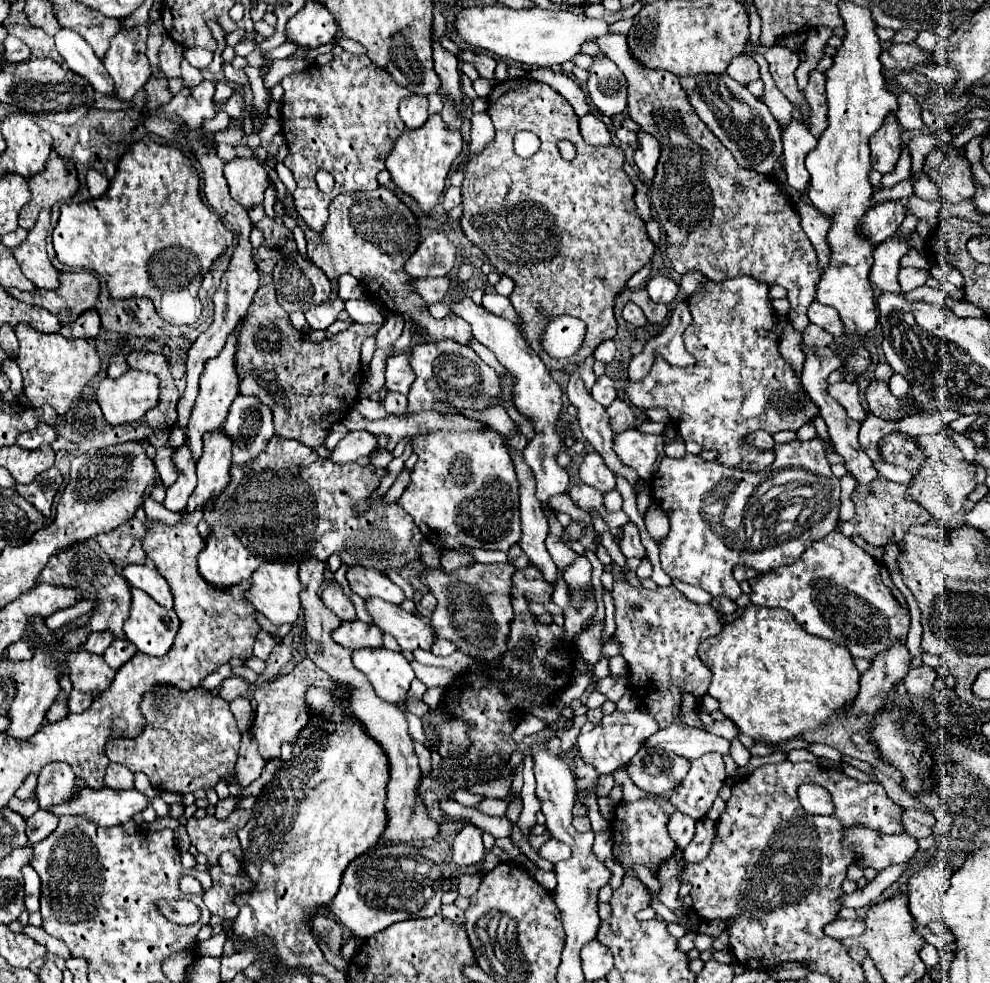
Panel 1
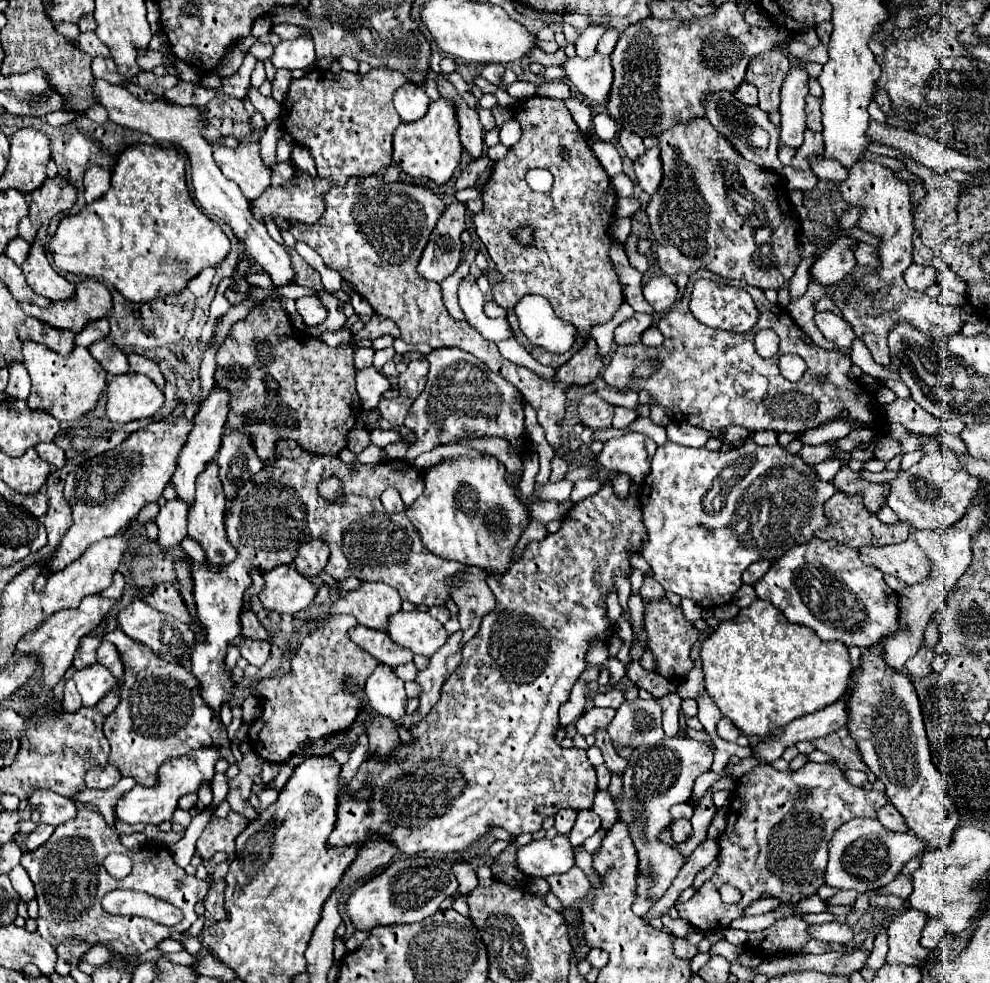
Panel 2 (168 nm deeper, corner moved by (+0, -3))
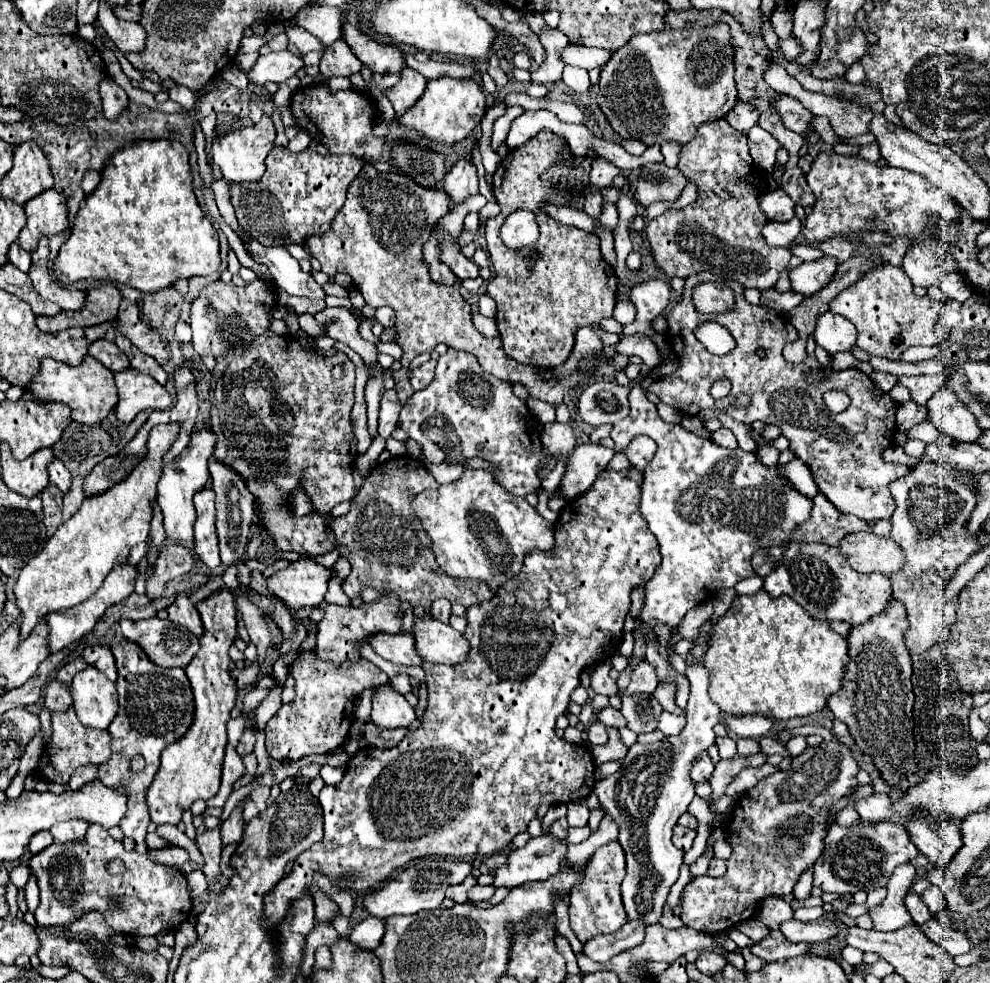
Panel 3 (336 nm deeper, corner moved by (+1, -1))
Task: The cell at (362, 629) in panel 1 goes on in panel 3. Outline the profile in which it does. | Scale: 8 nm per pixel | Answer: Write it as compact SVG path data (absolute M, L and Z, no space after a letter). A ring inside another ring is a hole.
M375 634L371 636L369 644L381 658L393 664L403 664L403 666L423 664L423 660L415 650L415 638L411 634Z

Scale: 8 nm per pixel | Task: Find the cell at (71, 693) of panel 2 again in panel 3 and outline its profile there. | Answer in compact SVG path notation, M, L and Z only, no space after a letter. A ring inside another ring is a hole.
M53 680L45 690L45 708L49 712L67 712L71 704L73 704L71 692L63 684Z

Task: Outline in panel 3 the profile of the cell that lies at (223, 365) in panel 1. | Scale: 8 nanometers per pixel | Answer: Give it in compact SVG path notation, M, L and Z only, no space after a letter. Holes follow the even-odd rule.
M199 430L193 434L189 446L177 456L173 458L169 464L165 464L163 468L163 476L157 484L157 504L161 508L163 514L163 526L165 526L165 534L167 540L179 542L181 546L185 546L187 550L191 550L195 562L199 560L199 556L193 550L193 522L195 522L195 506L193 506L193 494L197 494L199 490L205 488L207 478L209 478L209 470L207 470L207 458L211 458L215 450L215 434L211 430Z

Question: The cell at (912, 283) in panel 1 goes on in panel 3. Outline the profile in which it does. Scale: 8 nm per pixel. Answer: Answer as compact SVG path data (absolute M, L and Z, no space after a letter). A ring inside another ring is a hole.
M819 152L805 180L817 202L805 220L803 234L811 244L849 232L885 232L893 238L907 238L909 248L903 258L903 270L915 286L939 284L943 276L945 254L955 244L957 224L961 222L959 206L943 194L923 174L881 166L861 156L837 152Z

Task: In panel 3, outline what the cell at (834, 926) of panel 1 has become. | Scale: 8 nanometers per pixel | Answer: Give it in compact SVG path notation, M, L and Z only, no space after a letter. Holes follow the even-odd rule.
M819 918L815 922L799 922L799 920L787 920L781 924L779 928L783 932L783 936L793 942L807 942L807 944L815 944L815 942L823 942L823 940L831 940L837 934L837 926L835 922L827 920L827 918Z

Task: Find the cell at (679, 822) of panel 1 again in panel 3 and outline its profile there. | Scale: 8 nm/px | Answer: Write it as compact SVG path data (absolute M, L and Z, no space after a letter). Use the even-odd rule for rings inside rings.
M675 826L673 836L671 836L671 842L673 842L679 850L689 850L691 844L693 844L693 838L695 838L695 832L693 832L693 830L683 828L683 826Z

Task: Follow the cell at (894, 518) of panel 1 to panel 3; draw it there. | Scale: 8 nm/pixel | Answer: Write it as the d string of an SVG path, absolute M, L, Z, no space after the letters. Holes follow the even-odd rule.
M817 494L813 498L811 518L795 526L789 542L821 542L827 546L837 546L843 536L859 530L869 530L869 524L851 514L835 510L835 506L831 506L823 494Z

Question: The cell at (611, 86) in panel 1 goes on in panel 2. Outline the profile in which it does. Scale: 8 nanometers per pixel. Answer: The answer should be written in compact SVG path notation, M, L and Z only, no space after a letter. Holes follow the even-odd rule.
M596 52L592 58L568 58L566 66L568 80L578 88L580 94L584 94L590 102L596 104L608 104L608 92L612 90L612 60L610 56L604 56Z

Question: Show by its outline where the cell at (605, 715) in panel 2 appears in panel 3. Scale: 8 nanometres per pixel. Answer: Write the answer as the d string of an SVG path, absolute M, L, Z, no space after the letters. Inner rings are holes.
M611 706L603 708L599 714L597 714L597 720L601 720L605 726L617 726L617 728L623 728L627 726L627 720L623 718L623 714Z

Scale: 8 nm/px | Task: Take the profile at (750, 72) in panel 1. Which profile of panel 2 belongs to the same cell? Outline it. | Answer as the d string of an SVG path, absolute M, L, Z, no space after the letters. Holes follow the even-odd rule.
M746 80L740 84L740 88L736 88L734 96L736 96L742 104L748 104L748 106L758 104L758 92L756 92L756 86L754 86L754 84L748 84Z

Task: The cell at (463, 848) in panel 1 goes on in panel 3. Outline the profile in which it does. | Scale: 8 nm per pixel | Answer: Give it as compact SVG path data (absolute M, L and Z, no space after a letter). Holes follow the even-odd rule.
M465 878L461 884L447 888L447 898L451 898L451 900L457 902L457 904L465 904L465 902L467 902L467 890L469 890L471 886L475 886L475 884L477 884L475 878Z

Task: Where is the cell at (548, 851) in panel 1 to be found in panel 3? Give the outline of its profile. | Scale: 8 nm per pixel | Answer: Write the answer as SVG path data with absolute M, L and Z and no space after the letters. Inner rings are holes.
M551 836L529 838L523 848L509 852L507 862L495 872L493 886L515 888L533 880L547 880L559 872L567 854L567 842L557 842Z

